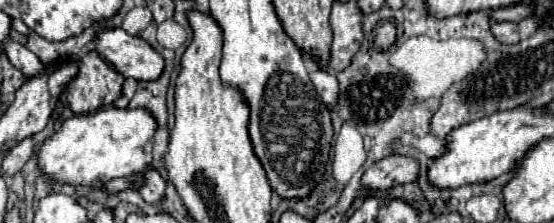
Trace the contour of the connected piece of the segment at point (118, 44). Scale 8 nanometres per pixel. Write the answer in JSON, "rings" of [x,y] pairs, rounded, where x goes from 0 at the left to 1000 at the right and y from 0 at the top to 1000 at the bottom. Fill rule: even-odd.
{"rings":[[[220,121],[188,130],[173,157],[173,238],[224,345],[278,363],[292,336],[296,265],[256,166],[231,157]]]}

